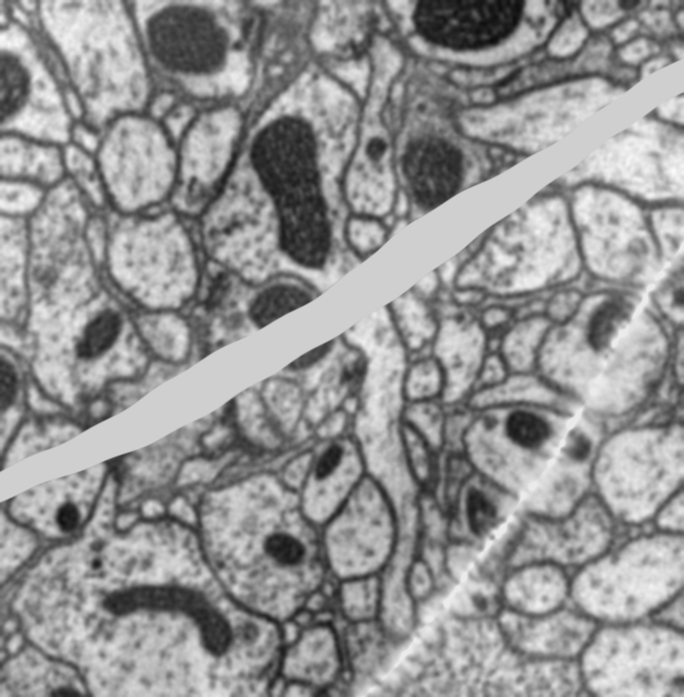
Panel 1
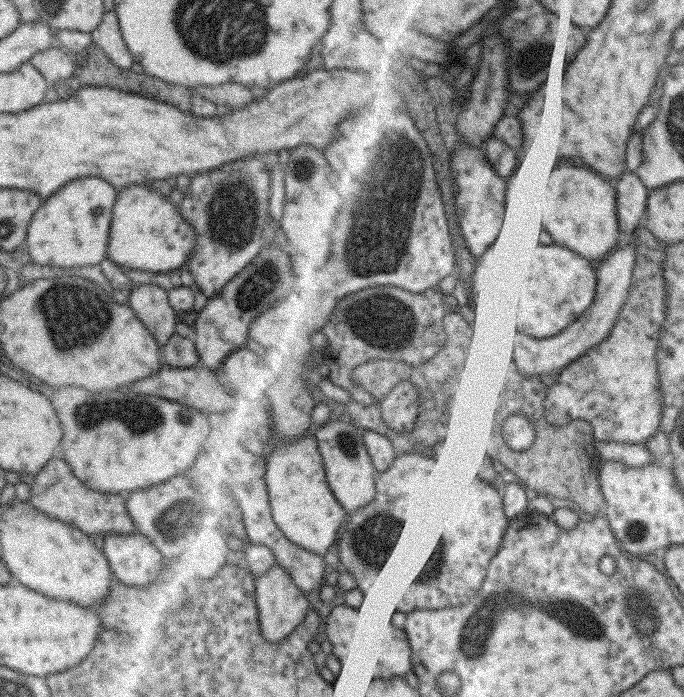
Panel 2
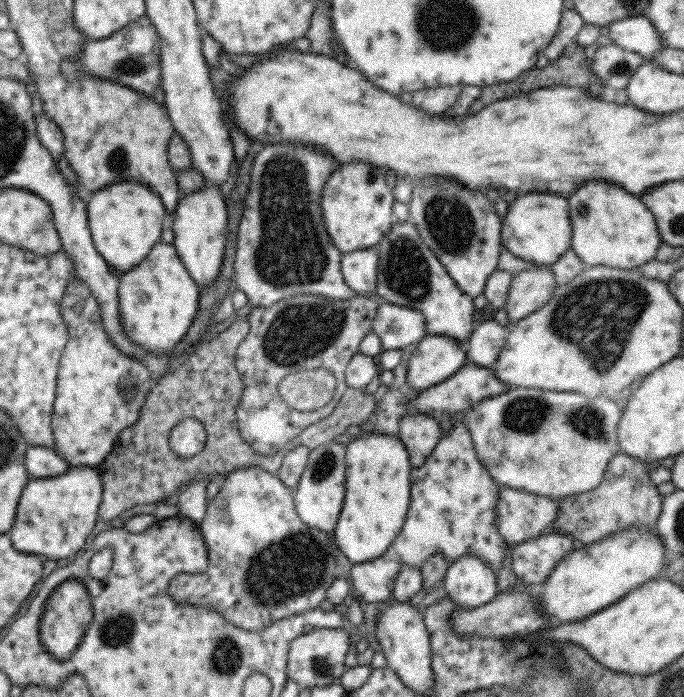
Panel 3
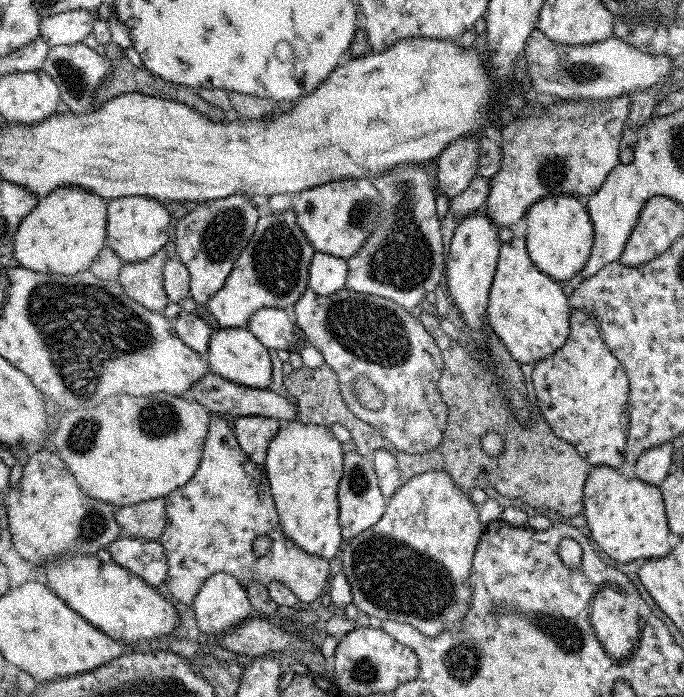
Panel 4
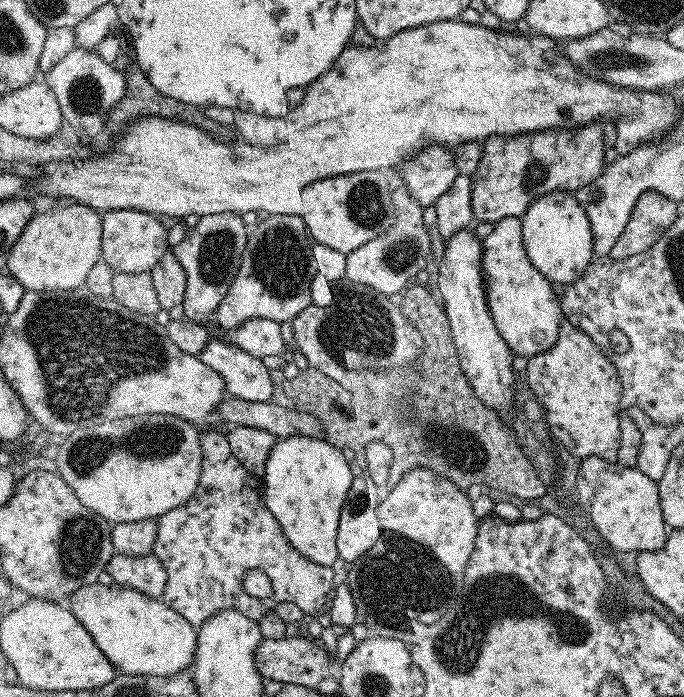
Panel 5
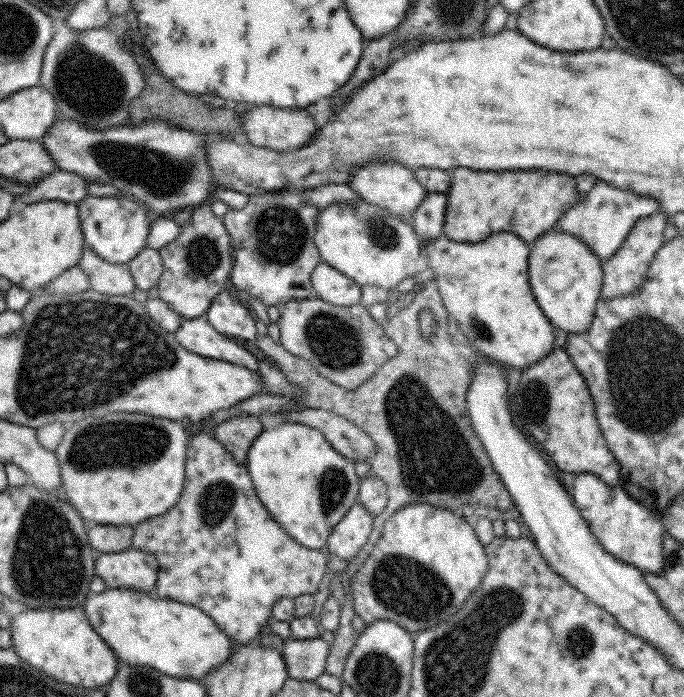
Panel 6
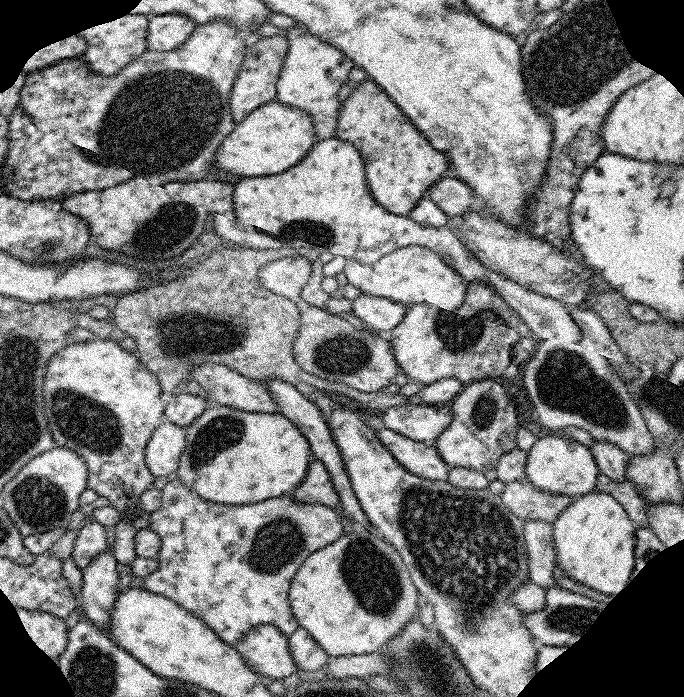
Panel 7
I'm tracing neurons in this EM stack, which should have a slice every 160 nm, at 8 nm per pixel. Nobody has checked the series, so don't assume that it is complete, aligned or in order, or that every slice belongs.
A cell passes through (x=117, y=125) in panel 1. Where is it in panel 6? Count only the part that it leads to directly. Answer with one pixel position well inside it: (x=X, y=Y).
(x=567, y=276)

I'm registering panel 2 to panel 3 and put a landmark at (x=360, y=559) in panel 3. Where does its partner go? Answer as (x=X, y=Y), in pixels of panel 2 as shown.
(x=311, y=546)

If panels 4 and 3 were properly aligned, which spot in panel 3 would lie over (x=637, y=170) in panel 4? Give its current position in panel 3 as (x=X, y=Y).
(x=46, y=170)

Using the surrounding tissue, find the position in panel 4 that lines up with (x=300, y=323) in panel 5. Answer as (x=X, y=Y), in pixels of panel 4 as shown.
(x=297, y=311)

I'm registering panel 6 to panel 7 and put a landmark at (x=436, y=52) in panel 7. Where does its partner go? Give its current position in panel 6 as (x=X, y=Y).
(x=541, y=108)

